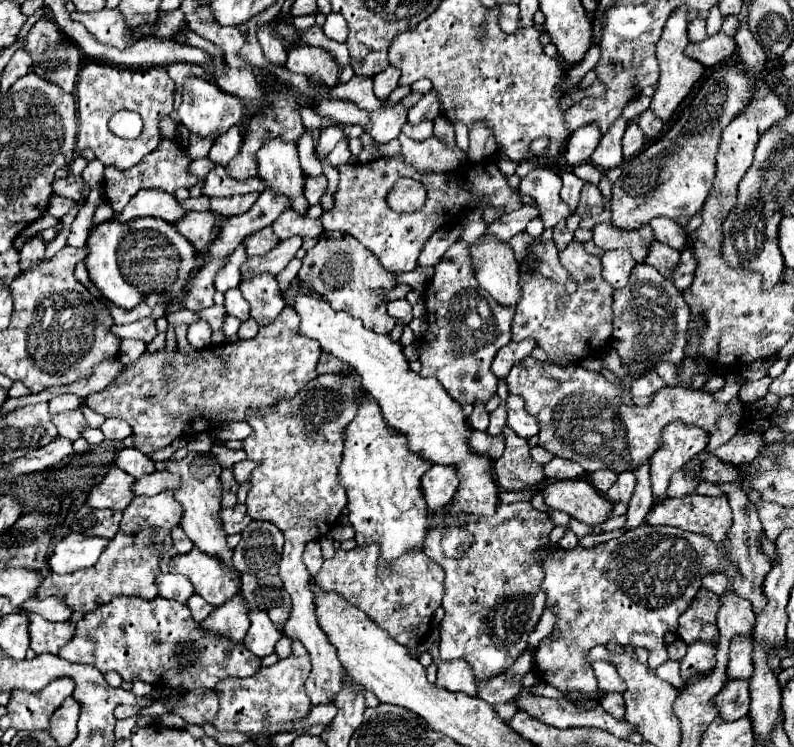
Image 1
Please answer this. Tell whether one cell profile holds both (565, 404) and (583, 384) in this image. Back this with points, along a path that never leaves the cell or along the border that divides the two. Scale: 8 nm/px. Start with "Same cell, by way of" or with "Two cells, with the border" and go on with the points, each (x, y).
Same cell, by way of (578, 397)

